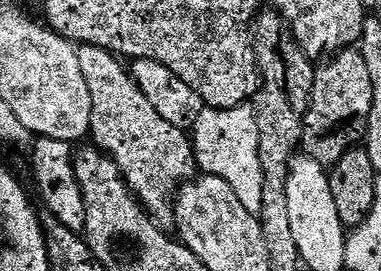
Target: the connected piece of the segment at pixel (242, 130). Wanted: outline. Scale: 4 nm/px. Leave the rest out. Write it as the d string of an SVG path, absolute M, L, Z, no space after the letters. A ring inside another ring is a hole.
M244 104L228 110L203 109L195 121L193 143L198 169L203 174L212 174L225 180L225 184L233 188L237 200L241 200L241 205L258 216L261 212L263 173L254 105Z

